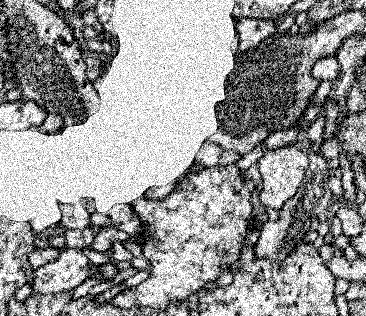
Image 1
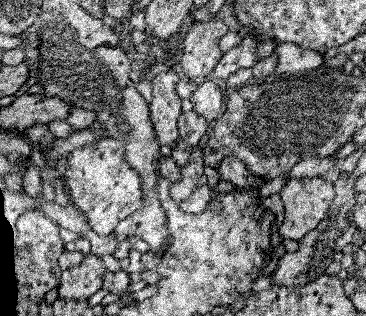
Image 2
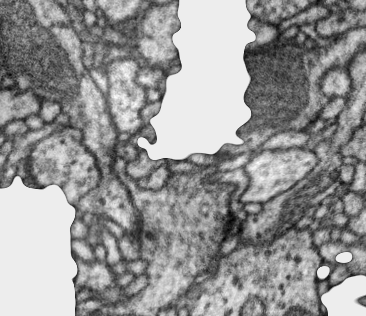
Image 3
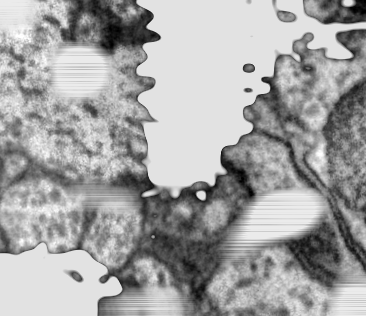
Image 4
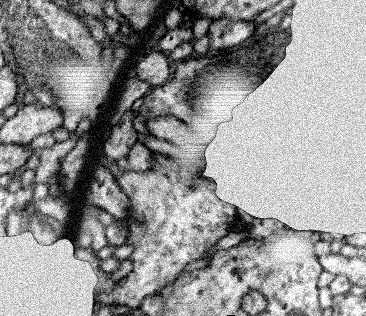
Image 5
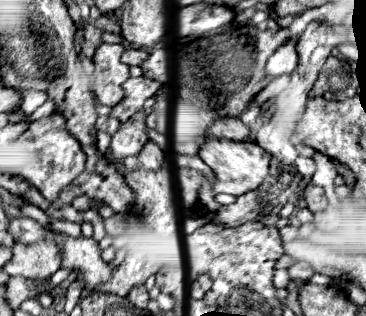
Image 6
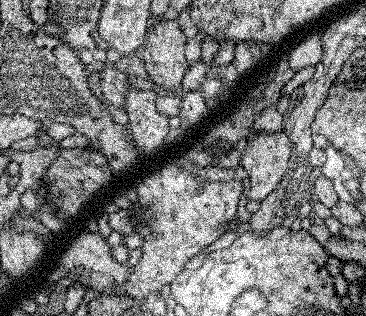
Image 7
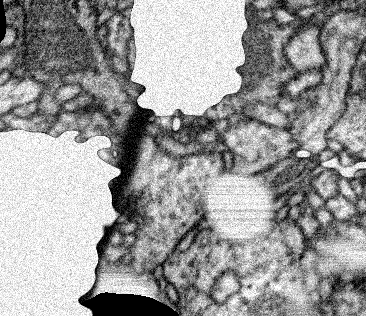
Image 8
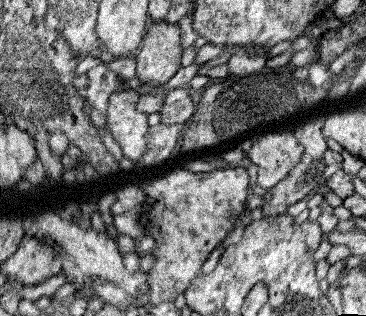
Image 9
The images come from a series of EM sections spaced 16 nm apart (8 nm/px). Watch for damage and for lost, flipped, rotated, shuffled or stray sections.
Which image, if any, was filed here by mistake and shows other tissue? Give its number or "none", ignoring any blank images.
4

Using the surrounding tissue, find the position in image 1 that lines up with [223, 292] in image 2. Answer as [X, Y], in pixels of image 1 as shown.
[213, 266]

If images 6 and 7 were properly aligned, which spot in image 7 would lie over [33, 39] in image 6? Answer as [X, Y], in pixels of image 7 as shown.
[39, 81]

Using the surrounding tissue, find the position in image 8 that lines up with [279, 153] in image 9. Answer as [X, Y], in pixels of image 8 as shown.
[264, 144]

